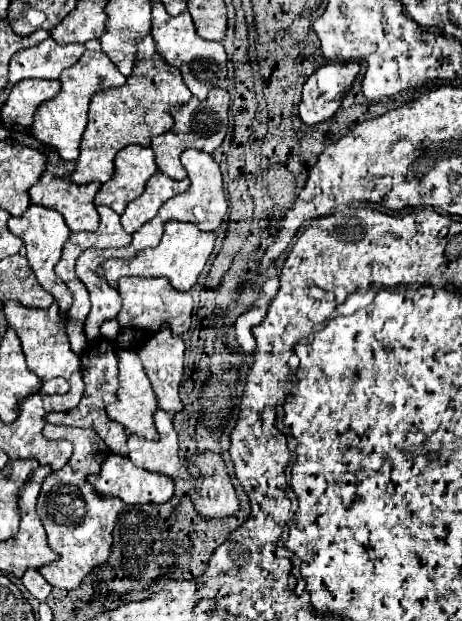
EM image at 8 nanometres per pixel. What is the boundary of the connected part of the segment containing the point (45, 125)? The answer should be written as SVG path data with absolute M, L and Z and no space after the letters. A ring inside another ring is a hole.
M86 50L86 54L82 56L82 60L78 60L78 64L62 72L60 82L62 82L62 88L58 96L54 96L46 104L42 104L42 108L38 108L34 116L32 136L44 144L50 144L64 160L74 160L80 154L80 140L88 122L88 104L92 96L100 90L122 86L126 82L126 76L118 72L118 68L108 60L104 52Z

